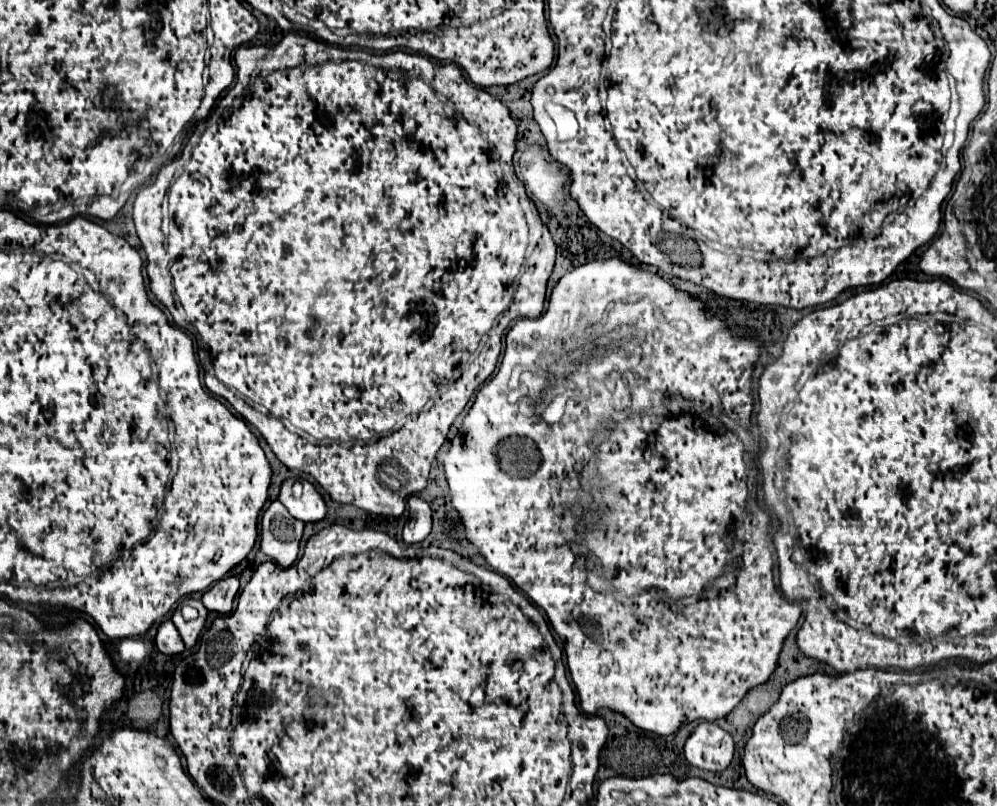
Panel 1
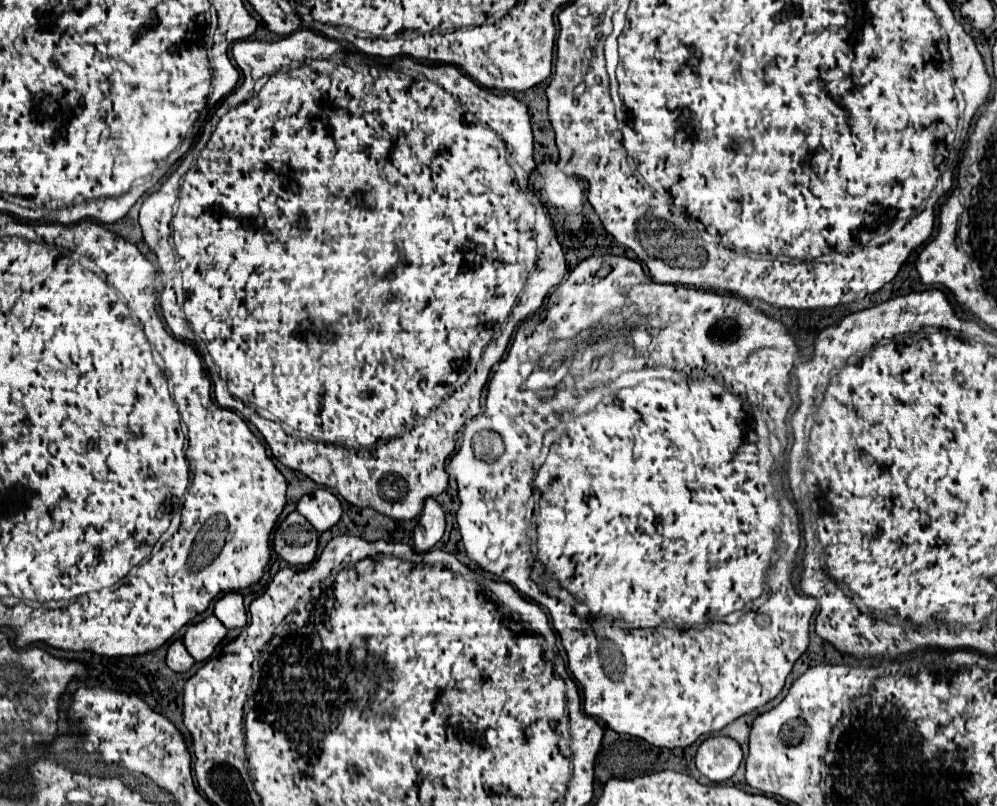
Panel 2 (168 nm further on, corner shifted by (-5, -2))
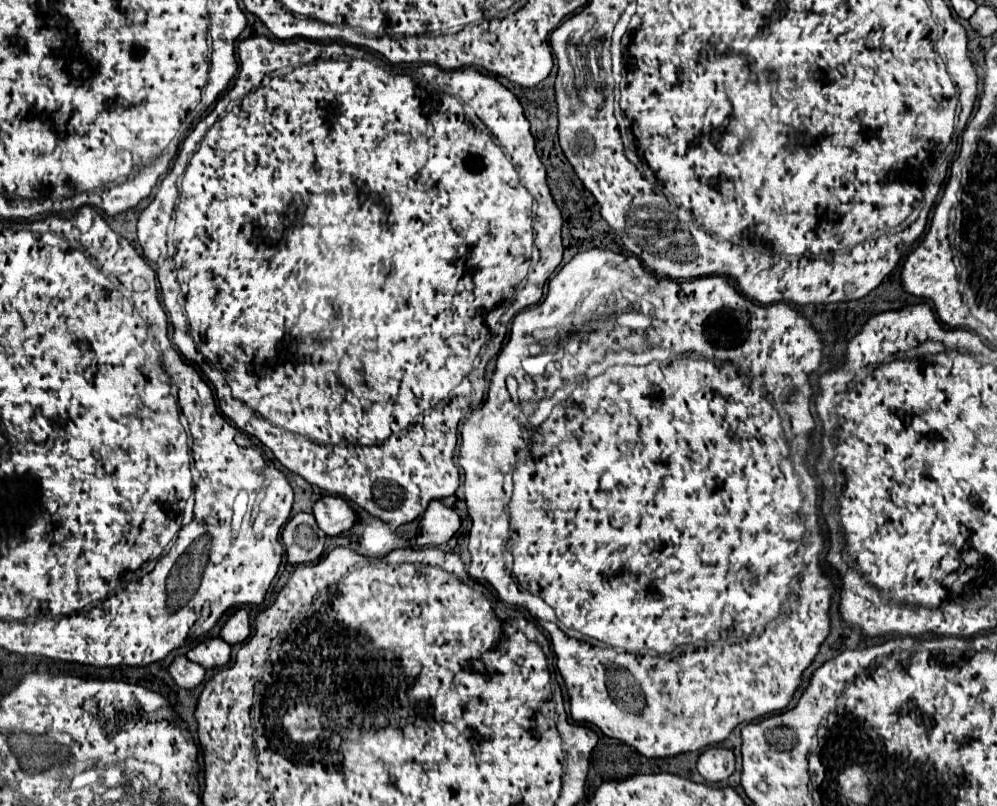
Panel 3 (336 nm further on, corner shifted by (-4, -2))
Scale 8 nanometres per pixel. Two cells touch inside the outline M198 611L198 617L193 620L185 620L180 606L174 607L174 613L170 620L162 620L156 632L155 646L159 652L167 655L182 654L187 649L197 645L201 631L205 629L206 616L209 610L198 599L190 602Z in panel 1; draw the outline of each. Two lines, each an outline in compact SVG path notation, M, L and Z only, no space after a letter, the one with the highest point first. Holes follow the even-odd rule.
M198 599L196 601L190 602L191 606L198 611L198 617L193 620L185 620L182 616L180 606L174 607L174 613L172 614L172 622L174 626L178 629L178 633L185 645L185 649L192 649L197 645L197 640L201 631L205 629L206 616L209 610L206 609L204 604Z
M172 619L160 622L155 635L156 649L167 655L182 654L186 650L185 645Z

